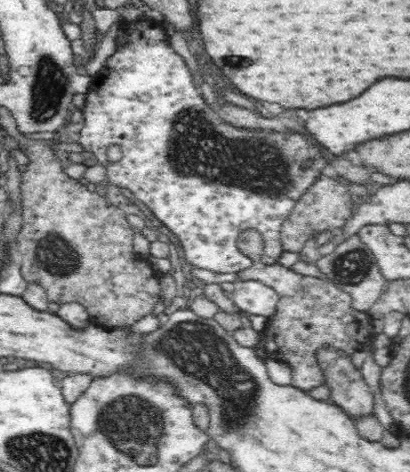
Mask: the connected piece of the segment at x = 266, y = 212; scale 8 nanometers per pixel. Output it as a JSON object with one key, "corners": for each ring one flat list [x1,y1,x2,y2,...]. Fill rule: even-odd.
{"corners":[[146,18,144,21,130,21,123,20,120,23,119,29,123,28,123,31,127,31,127,39,125,41,117,42,117,49,115,53,108,57,106,64,100,69,99,73,92,77,92,84,90,85,85,99,85,107,83,107,83,117,85,118,85,124,81,131,81,137,79,137,80,145,94,154,95,162,104,166,108,180,113,185,123,189,129,189,139,201,143,202,151,211,155,217,159,219,170,231,175,234,181,242,185,253,184,257,189,264,193,267,208,269,215,273,235,273,237,274,241,270,247,269,253,265,253,261,243,255,237,248,237,239,243,231,247,229,257,229,263,236,265,247,263,247,263,255,261,255,261,261,267,265,273,265,277,259,281,257,283,251,283,245,281,242,281,228,285,219,293,209,297,199,303,195,303,191,316,181,316,178,322,173,322,170,327,166,328,161,324,158,320,147,315,147,311,141,307,141,305,137,297,135,297,133,269,133,267,131,267,137,263,131,241,131,241,129,235,129,227,123,223,123,215,109,211,111,207,107,207,103,203,101,199,88,193,84,193,77,187,69,183,57,179,56,171,44,169,44,169,37,163,27,160,26,160,22,154,22],[111,145,119,145,121,147,122,157,116,163,111,163,107,158,107,149]]}

